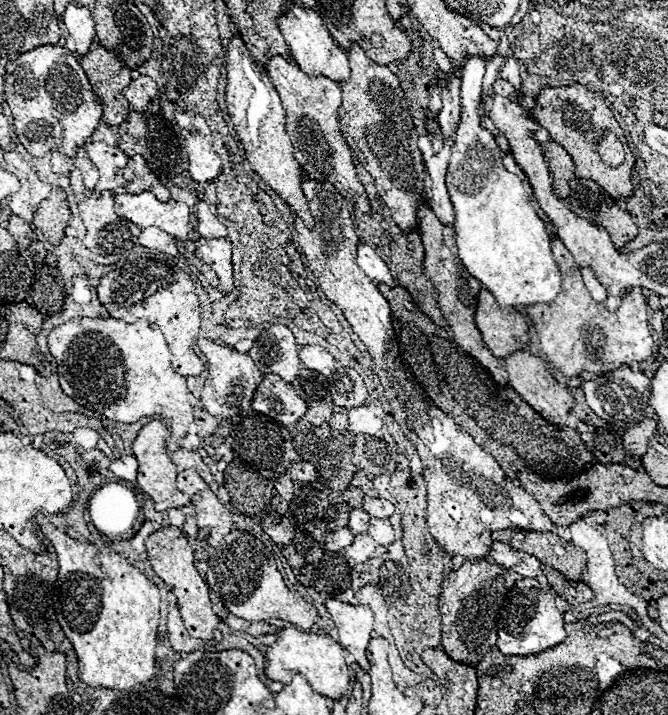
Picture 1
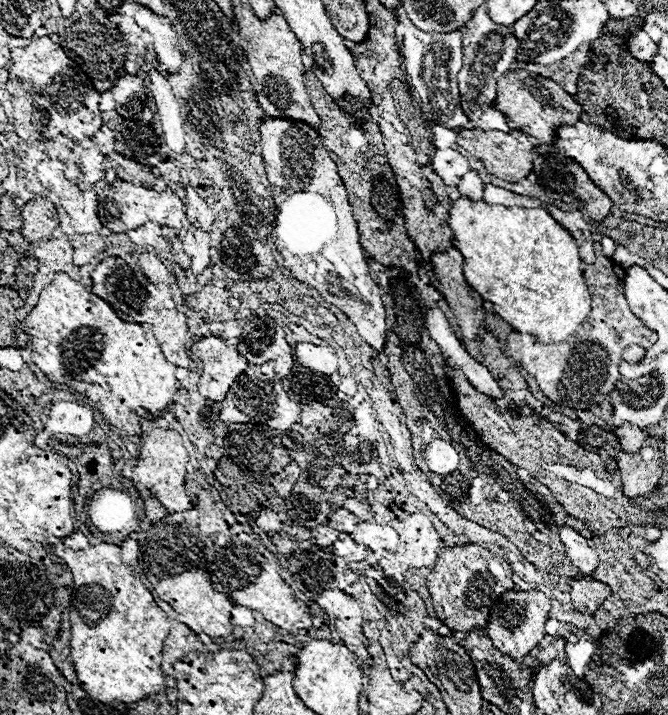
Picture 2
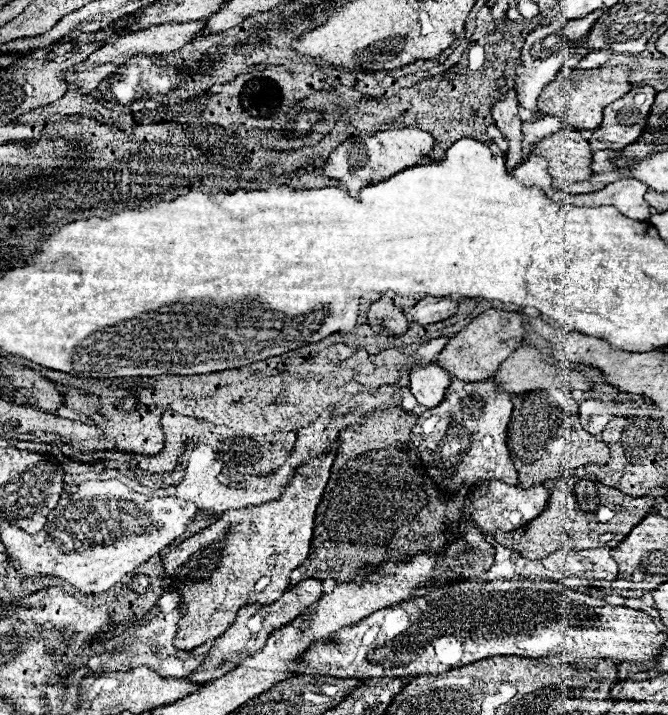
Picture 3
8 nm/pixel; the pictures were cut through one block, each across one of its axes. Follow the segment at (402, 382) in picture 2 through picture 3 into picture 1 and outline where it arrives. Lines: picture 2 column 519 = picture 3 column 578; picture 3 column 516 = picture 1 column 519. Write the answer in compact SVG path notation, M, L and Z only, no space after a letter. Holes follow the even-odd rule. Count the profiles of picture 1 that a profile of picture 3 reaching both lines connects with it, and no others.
M496 530L494 540L512 546L518 552L526 552L536 556L542 564L560 570L568 580L580 580L582 570L586 568L584 550L572 546L564 538L552 532L530 532L530 530Z

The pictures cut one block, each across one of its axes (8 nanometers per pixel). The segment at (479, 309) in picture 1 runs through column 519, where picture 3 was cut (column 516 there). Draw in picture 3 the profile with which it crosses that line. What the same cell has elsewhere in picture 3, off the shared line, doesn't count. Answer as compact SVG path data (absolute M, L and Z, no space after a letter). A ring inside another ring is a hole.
M486 310L478 314L464 330L460 330L446 348L436 356L436 362L450 370L452 376L462 378L464 382L478 382L480 378L490 378L496 374L500 364L516 350L520 348L522 340L526 338L526 328L522 314L510 312L510 310Z

